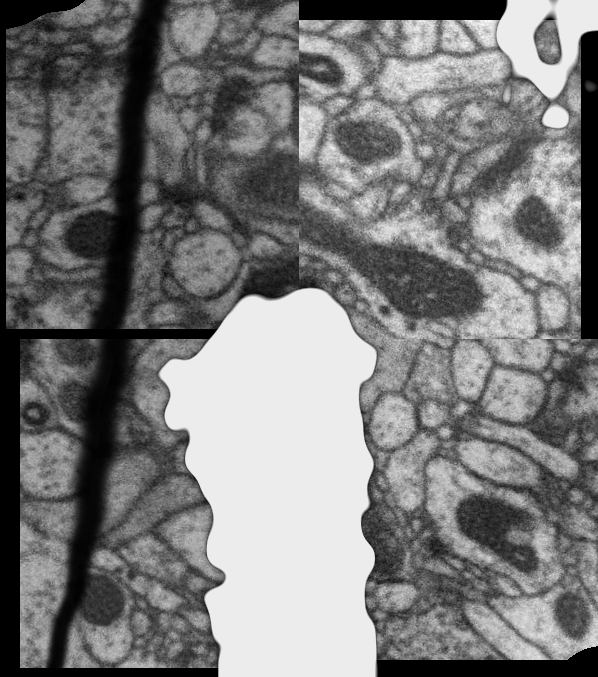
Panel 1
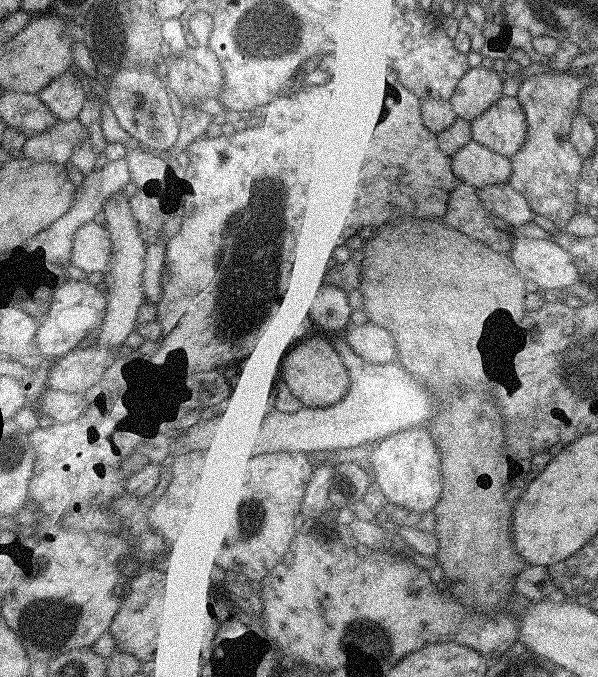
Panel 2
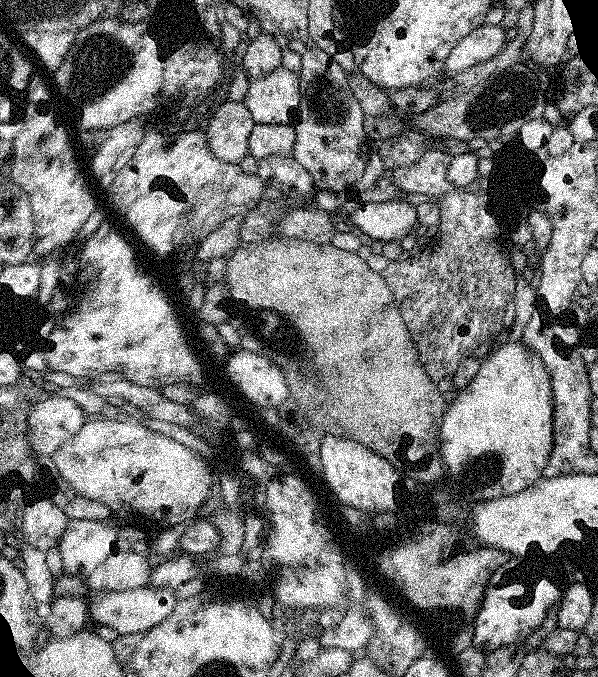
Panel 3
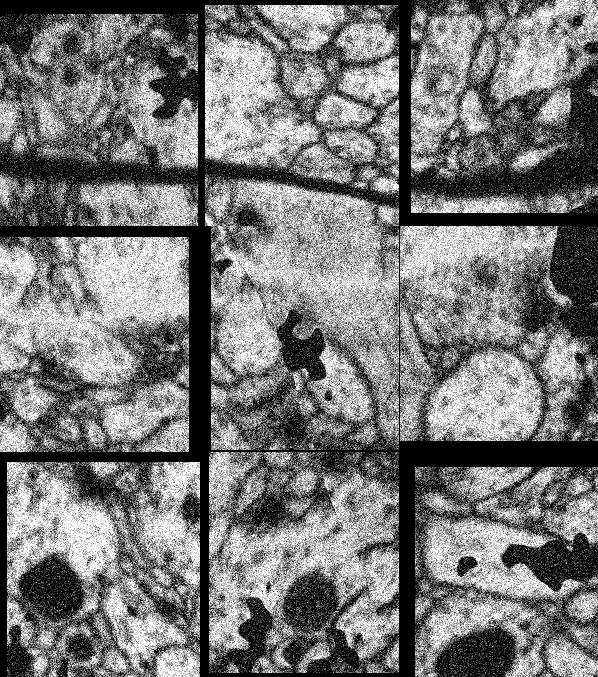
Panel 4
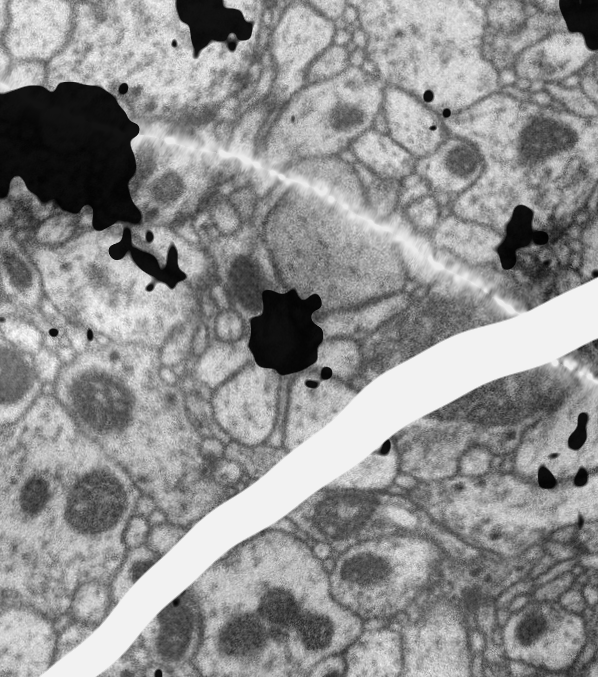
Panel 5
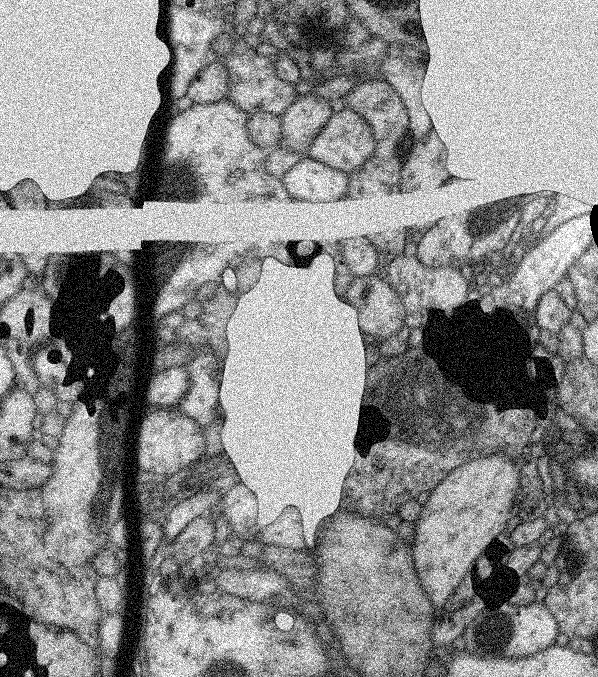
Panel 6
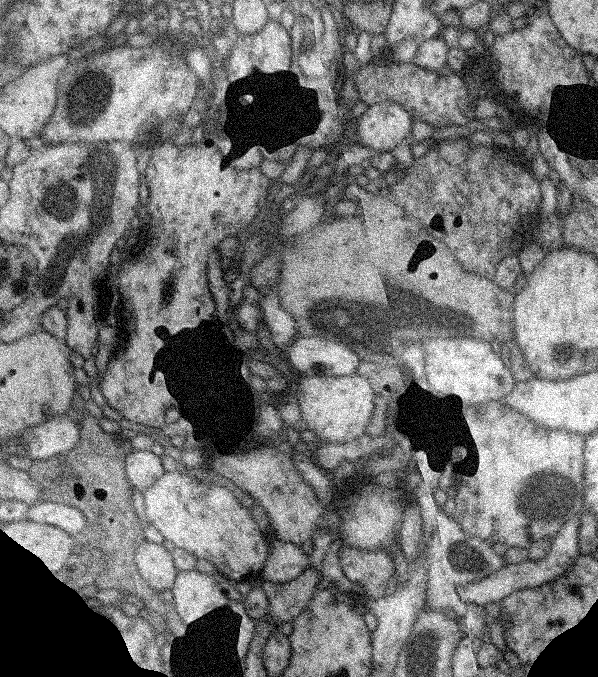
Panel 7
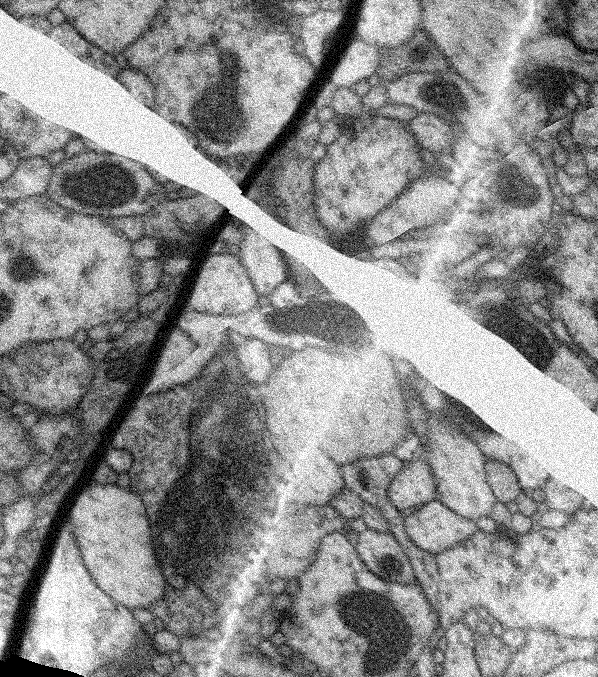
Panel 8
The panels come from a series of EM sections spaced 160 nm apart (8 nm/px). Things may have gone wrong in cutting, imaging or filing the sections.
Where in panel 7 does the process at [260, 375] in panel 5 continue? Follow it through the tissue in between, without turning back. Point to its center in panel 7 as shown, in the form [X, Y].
[338, 405]

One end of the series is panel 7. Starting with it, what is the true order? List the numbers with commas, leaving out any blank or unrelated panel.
7, 3, 4, 2, 6, 1, 8, 5

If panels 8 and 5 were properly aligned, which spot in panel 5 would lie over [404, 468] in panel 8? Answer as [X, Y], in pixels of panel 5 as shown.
[348, 157]

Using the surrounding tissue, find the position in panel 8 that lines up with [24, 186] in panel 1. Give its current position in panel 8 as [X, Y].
[121, 61]

